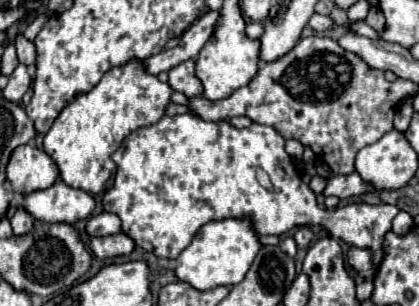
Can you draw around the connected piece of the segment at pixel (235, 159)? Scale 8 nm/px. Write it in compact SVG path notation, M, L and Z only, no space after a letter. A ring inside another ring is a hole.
M182 113L172 117L162 117L158 123L150 127L140 127L114 153L114 161L118 165L114 185L102 197L104 211L116 213L122 219L122 231L132 237L132 241L166 259L176 259L194 233L218 219L228 217L252 217L258 235L282 235L294 227L302 225L320 225L328 233L338 239L344 239L348 245L370 247L374 251L374 263L382 261L382 239L392 229L392 219L400 211L394 205L346 205L336 207L332 211L320 209L316 203L314 191L300 179L298 171L290 163L288 153L284 151L284 139L276 133L274 127L252 123L248 129L236 129L230 121L204 121L194 113ZM256 167L262 167L272 183L272 189L266 189L256 179Z

